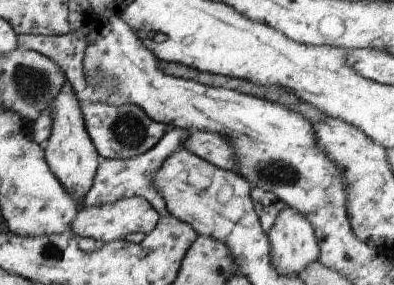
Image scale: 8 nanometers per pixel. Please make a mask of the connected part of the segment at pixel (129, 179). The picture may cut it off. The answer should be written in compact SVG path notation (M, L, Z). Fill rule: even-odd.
M170 128L168 132L150 150L141 155L127 159L105 159L100 162L95 172L92 188L83 198L81 206L98 207L105 203L113 203L118 199L141 196L146 198L161 217L169 214L166 201L158 195L152 186L153 174L160 168L161 162L168 158L170 153L180 150L186 137L194 132L181 128Z

